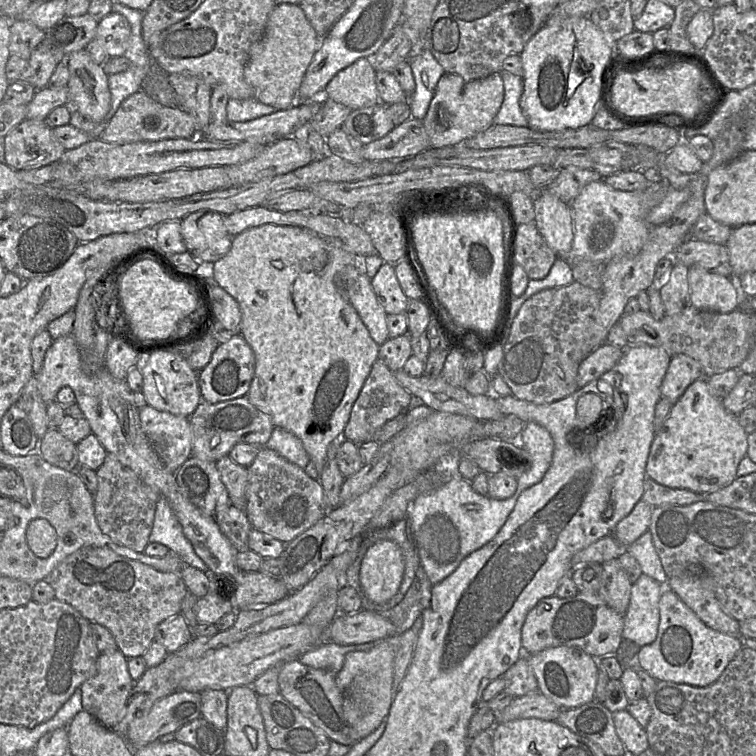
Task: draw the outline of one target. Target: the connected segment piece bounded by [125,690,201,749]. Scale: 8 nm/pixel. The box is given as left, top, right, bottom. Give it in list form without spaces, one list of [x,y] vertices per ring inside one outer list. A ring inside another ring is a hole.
[[[177,690],[157,700],[142,717],[137,717],[129,726],[125,739],[131,748],[139,748],[158,740],[161,736],[176,732],[182,726],[201,717],[200,692]]]

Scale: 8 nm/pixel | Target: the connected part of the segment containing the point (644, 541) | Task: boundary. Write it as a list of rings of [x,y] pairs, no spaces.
[[[647,530],[629,547],[624,548],[640,564],[643,574],[646,574],[660,584],[667,586],[668,577],[662,567],[661,560],[655,549],[651,532]]]

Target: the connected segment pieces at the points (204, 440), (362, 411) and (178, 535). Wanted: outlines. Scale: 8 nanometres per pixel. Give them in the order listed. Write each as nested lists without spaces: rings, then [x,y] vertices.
[[[246,396],[216,404],[201,401],[189,420],[192,432],[192,455],[212,462],[228,455],[238,443],[265,446],[275,428],[271,417],[252,405]]]
[[[378,358],[366,378],[357,399],[353,403],[350,418],[344,428],[343,435],[349,441],[360,445],[370,441],[372,435],[388,421],[393,420],[402,412],[407,412],[415,404],[414,397],[396,380],[394,373]]]
[[[165,498],[156,505],[153,527],[149,543],[160,543],[180,557],[185,565],[207,572],[208,567],[195,553],[190,541],[185,537],[182,526]]]

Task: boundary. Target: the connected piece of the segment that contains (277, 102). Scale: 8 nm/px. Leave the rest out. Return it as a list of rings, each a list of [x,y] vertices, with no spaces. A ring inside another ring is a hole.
[[[277,4],[268,17],[263,36],[251,46],[244,70],[246,81],[255,90],[255,99],[276,110],[288,109],[297,102],[298,90],[319,42],[299,5]]]

